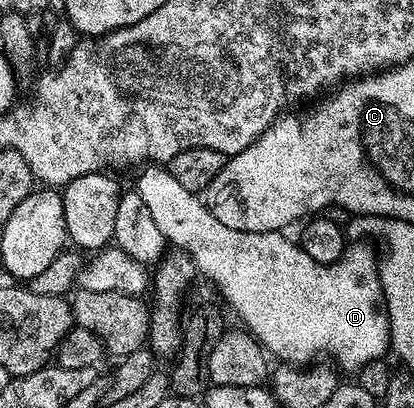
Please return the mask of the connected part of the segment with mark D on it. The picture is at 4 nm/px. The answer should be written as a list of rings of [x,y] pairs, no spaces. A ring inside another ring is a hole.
[[[148,164],[143,167],[144,170],[136,178],[136,186],[134,192],[138,196],[142,196],[142,201],[146,203],[146,209],[150,211],[154,224],[158,224],[158,228],[162,231],[165,243],[171,244],[173,247],[184,250],[193,260],[193,264],[201,275],[203,273],[218,289],[224,293],[226,301],[232,305],[237,316],[241,318],[243,329],[246,330],[273,359],[279,360],[284,364],[291,364],[303,367],[305,364],[315,363],[325,354],[341,371],[344,370],[360,370],[363,366],[368,366],[371,362],[376,362],[384,353],[390,350],[390,328],[388,327],[388,312],[384,309],[384,293],[380,284],[380,267],[378,265],[377,251],[372,251],[367,246],[369,243],[364,240],[356,240],[345,249],[344,255],[337,262],[331,262],[329,266],[326,264],[318,264],[318,260],[310,260],[310,256],[306,256],[306,252],[295,241],[292,242],[287,238],[287,233],[271,230],[270,232],[242,232],[241,230],[231,230],[226,228],[226,224],[222,224],[222,220],[218,220],[209,212],[207,206],[204,205],[200,194],[192,194],[186,188],[182,188],[182,184],[178,184],[178,180],[174,180],[174,176],[163,165]]]

